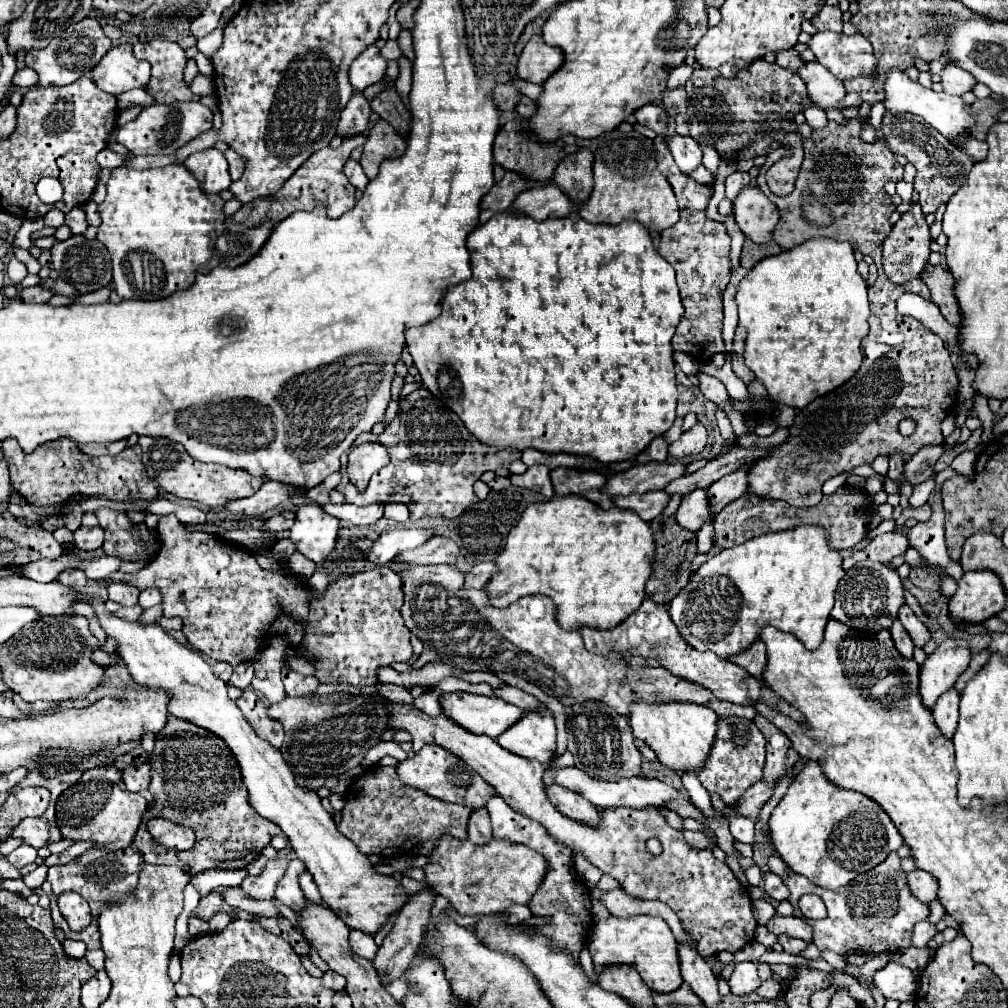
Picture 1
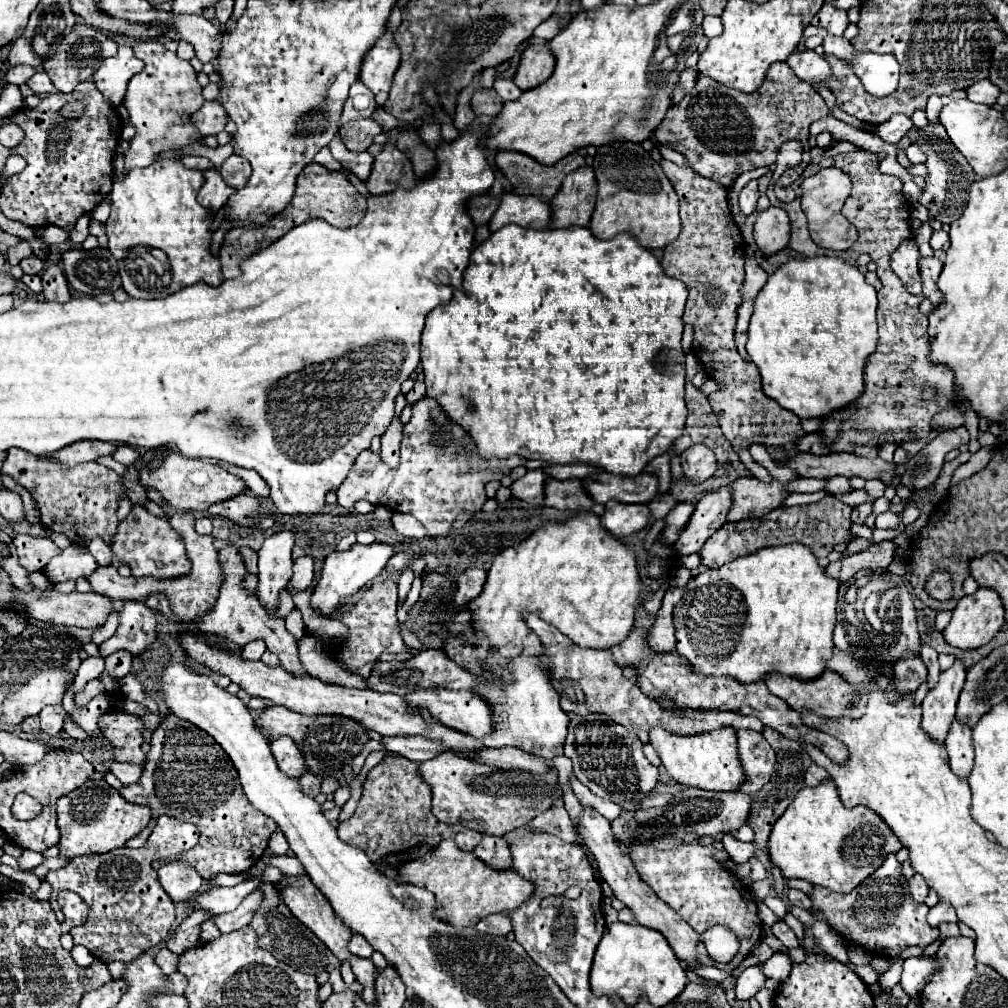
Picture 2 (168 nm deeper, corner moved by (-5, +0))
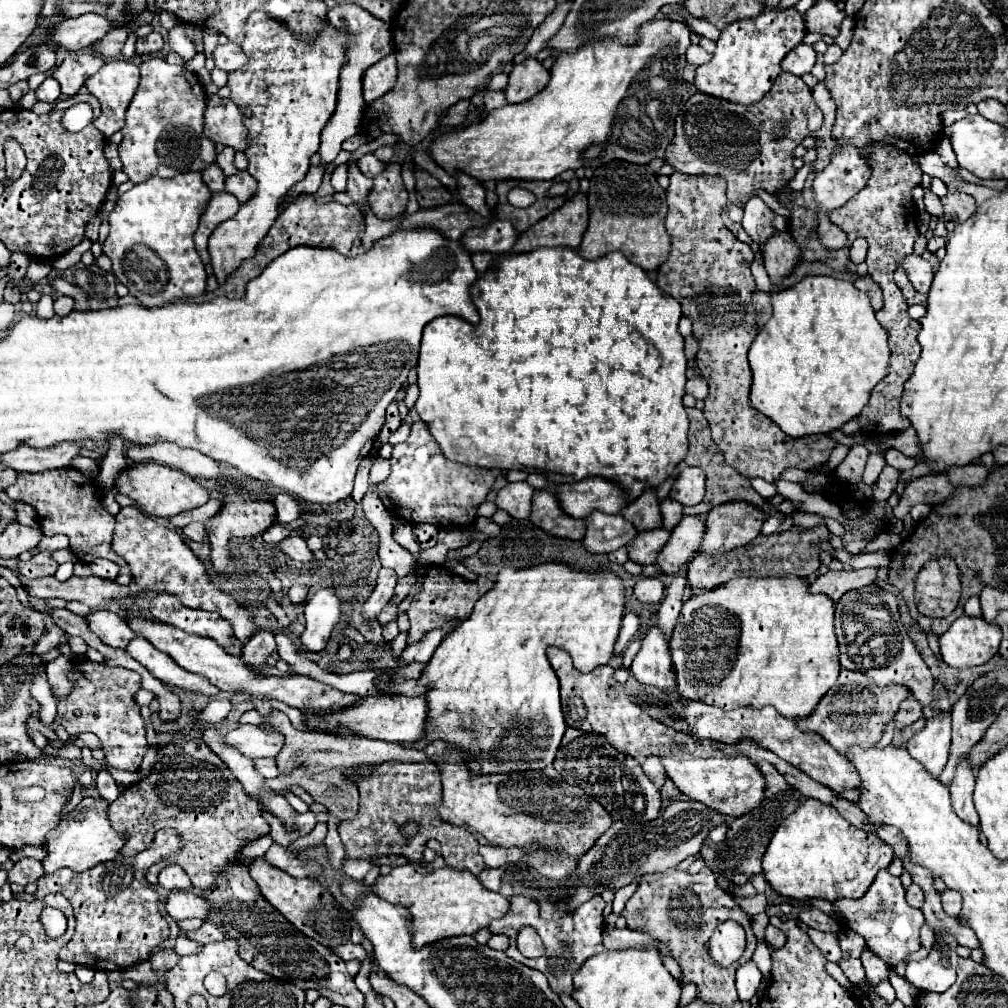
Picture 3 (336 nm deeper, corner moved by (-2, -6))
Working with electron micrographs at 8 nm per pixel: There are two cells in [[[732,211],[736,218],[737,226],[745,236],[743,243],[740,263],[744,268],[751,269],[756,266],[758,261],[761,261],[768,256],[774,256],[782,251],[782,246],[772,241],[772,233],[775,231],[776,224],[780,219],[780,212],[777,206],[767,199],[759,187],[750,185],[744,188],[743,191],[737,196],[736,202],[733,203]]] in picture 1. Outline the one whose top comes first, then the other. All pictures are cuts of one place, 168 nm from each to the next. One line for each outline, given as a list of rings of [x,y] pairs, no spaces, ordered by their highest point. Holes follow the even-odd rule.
[[[759,187],[744,188],[733,203],[737,226],[746,238],[756,244],[772,242],[772,233],[780,219],[777,206],[767,199]]]
[[[746,238],[743,243],[740,263],[744,268],[751,269],[756,266],[758,261],[761,261],[768,256],[774,256],[782,251],[782,246],[776,244],[775,241],[768,242],[768,244],[756,244],[753,240]]]

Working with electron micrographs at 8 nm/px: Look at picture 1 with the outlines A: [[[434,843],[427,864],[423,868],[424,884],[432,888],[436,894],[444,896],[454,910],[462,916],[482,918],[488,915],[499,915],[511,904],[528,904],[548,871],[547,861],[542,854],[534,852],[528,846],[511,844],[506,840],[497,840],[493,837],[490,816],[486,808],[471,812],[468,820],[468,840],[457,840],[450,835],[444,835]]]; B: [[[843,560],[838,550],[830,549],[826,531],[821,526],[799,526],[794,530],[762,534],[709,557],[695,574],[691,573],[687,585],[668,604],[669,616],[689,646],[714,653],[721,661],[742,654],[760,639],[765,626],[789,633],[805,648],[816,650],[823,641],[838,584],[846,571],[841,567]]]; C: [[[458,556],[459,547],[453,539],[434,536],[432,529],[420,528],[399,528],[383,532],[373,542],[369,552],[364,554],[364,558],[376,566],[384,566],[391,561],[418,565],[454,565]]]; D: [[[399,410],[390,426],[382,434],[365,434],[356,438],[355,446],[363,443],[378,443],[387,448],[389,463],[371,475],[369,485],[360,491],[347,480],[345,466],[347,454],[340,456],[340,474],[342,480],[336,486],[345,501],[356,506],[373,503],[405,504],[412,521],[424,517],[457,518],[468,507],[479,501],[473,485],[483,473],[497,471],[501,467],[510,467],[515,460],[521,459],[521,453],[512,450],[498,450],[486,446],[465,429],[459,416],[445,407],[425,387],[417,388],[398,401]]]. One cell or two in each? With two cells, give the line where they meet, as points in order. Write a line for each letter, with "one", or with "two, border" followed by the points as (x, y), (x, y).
A: two, border (492, 836), (487, 843), (481, 845), (474, 844), (468, 840)
B: one
C: two, border (434, 536), (413, 549), (402, 551), (391, 560)
D: one

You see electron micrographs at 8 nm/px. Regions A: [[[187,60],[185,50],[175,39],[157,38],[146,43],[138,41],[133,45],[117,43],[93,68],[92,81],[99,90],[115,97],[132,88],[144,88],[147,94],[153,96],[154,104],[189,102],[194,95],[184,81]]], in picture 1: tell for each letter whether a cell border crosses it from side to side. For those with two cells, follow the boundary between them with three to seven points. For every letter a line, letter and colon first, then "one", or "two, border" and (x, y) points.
A: two, border (131, 45), (132, 53), (150, 66), (149, 78), (144, 87)

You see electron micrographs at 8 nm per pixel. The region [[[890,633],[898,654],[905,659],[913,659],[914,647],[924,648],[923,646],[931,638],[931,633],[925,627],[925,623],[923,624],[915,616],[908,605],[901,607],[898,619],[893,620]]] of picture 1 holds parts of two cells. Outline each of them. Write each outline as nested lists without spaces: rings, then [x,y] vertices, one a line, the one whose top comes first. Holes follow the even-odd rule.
[[[904,605],[900,609],[899,613],[899,622],[905,627],[905,631],[911,637],[911,641],[914,644],[914,647],[924,648],[931,638],[930,631],[925,627],[925,623],[915,614],[913,610],[908,605]]]
[[[899,619],[893,620],[890,633],[893,643],[897,647],[898,654],[901,654],[905,659],[913,659],[914,644],[909,634],[905,631],[905,627],[899,622]]]

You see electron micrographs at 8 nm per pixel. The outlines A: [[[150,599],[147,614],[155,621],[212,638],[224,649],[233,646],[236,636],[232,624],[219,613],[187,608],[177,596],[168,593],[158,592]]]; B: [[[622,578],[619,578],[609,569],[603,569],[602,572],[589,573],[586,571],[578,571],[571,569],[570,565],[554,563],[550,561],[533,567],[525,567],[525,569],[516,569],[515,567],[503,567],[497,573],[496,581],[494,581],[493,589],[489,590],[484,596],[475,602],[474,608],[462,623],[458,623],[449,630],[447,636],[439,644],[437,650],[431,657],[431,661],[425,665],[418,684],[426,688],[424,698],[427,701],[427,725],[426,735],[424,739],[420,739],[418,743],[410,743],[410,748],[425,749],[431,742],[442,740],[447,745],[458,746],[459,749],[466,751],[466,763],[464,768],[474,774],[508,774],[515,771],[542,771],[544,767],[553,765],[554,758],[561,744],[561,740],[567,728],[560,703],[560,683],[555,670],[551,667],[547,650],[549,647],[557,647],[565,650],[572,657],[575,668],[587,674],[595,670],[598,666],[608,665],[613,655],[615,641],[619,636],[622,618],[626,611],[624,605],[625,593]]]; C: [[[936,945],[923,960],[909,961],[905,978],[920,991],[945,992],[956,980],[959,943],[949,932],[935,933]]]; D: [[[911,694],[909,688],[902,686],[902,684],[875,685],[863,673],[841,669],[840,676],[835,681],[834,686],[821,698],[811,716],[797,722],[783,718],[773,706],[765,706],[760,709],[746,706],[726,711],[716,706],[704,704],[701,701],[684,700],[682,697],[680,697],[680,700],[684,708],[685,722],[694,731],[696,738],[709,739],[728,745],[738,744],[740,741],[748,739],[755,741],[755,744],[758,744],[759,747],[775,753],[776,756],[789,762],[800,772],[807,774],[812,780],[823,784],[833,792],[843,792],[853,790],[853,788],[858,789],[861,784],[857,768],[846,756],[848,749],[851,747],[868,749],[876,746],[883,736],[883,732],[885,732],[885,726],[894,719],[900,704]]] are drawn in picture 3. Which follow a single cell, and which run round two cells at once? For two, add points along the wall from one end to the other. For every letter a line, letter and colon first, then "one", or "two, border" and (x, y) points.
A: one
B: one
C: one
D: two, border (796, 722), (802, 730), (820, 735), (832, 747), (845, 755)

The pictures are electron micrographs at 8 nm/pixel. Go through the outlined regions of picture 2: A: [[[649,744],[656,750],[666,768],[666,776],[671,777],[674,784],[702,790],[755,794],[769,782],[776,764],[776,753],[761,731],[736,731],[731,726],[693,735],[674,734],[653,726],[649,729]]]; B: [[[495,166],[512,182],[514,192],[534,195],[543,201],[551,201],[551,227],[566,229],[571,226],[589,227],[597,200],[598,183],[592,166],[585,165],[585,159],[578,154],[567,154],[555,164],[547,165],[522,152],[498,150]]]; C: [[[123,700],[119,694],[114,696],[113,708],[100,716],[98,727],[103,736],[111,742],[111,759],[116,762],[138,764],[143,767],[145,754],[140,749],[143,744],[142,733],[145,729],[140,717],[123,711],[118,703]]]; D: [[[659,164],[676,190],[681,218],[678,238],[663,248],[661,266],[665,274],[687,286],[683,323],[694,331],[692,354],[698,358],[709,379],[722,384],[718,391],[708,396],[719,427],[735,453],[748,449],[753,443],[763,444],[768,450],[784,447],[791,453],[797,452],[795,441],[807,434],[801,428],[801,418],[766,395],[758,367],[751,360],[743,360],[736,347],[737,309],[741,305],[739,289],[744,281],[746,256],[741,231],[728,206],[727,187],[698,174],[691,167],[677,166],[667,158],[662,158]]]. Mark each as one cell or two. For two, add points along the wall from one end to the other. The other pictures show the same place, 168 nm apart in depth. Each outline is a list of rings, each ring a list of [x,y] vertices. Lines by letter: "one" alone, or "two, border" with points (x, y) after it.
A: two, border (737, 731), (735, 733), (737, 758), (744, 777), (737, 790)
B: two, border (584, 165), (570, 171), (563, 178), (551, 200)
C: one
D: one

